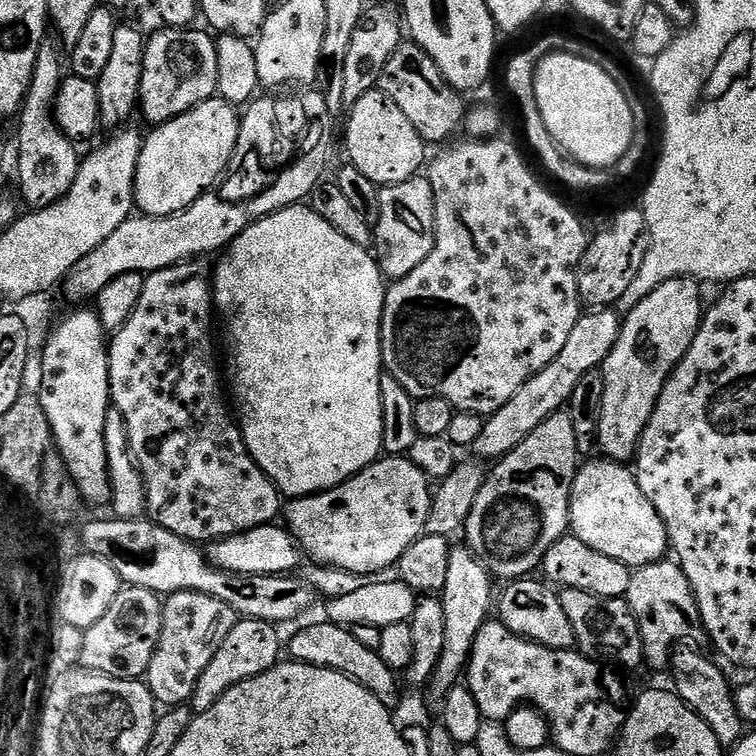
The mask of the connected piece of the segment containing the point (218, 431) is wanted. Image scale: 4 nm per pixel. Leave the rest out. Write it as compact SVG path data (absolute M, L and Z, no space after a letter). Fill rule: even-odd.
M189 262L176 264L166 270L150 272L144 276L142 294L134 306L128 320L115 329L108 345L108 381L112 391L112 404L115 411L122 414L124 425L128 431L128 449L132 452L132 459L135 460L140 470L140 477L144 480L144 503L147 515L153 524L162 526L174 534L178 534L183 540L193 542L211 542L221 540L234 534L242 534L246 530L254 530L263 524L271 524L281 515L282 493L276 489L276 484L266 478L266 474L254 462L250 450L246 450L246 442L240 433L240 425L234 419L230 411L229 401L226 399L226 392L220 389L220 376L216 373L216 352L212 349L212 312L214 313L214 301L212 299L212 285L210 283L210 268L204 262Z

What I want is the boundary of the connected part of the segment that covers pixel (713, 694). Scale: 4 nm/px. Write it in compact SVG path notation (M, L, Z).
M692 646L677 647L670 657L670 673L676 679L674 691L686 707L697 712L706 726L714 730L714 738L718 738L720 747L731 750L746 734L744 719L738 714L734 684L728 681L727 674L714 661L688 647Z

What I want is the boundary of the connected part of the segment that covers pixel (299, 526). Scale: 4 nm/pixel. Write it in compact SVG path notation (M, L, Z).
M385 455L337 488L289 499L282 520L313 565L374 575L395 567L409 546L425 535L432 494L428 477L412 460Z

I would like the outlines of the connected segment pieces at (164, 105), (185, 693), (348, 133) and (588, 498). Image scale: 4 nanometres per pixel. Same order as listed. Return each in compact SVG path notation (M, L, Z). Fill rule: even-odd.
M165 27L159 31L149 35L144 46L138 101L139 115L144 115L152 126L165 124L194 106L213 99L218 86L216 40L208 37L207 31Z
M174 592L163 601L162 630L158 634L158 646L154 650L154 658L150 658L150 666L146 683L157 705L165 709L187 705L194 694L194 686L198 686L198 678L202 678L202 670L210 666L214 654L218 654L218 646L226 642L226 634L234 630L237 622L236 611L226 602L218 602L218 598L210 598L201 592Z
M367 92L362 98L358 98L356 104L351 105L347 116L348 125L344 128L344 144L348 147L347 159L358 170L362 170L362 174L366 174L370 182L377 186L406 182L425 167L424 139L420 137L410 118L406 118L406 114L402 114L402 110L398 110L398 106L394 106L394 102L390 102L384 92Z
M599 459L581 463L572 483L568 515L571 535L598 550L598 554L618 558L633 570L665 559L670 552L666 526L658 510L650 506L650 498L636 484L635 471L615 460Z

